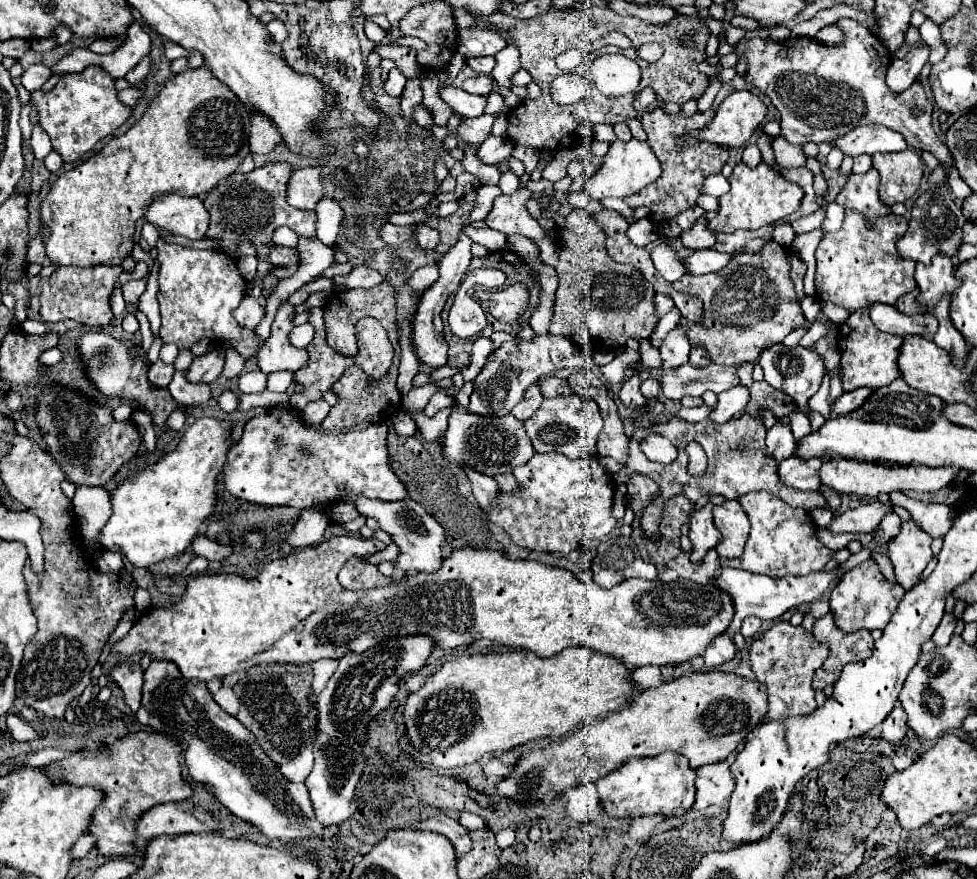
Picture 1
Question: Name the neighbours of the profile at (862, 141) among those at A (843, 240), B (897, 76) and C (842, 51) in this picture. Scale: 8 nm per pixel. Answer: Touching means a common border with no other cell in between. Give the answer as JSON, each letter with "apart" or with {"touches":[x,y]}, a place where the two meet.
{"A":"apart","B":"apart","C":{"touches":[874,124]}}

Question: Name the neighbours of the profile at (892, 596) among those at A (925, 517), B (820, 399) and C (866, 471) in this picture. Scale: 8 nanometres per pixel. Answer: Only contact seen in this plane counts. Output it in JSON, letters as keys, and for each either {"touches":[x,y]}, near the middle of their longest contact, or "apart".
{"A":"apart","B":"apart","C":"apart"}

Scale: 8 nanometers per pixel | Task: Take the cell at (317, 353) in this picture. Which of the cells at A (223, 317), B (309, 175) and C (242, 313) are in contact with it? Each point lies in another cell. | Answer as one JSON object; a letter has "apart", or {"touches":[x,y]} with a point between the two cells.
{"A":"apart","B":"apart","C":"apart"}

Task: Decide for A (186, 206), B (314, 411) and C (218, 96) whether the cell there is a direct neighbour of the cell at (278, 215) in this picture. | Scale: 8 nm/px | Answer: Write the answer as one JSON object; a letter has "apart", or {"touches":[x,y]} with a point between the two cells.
{"A":{"touches":[209,217]},"B":"apart","C":{"touches":[220,181]}}

